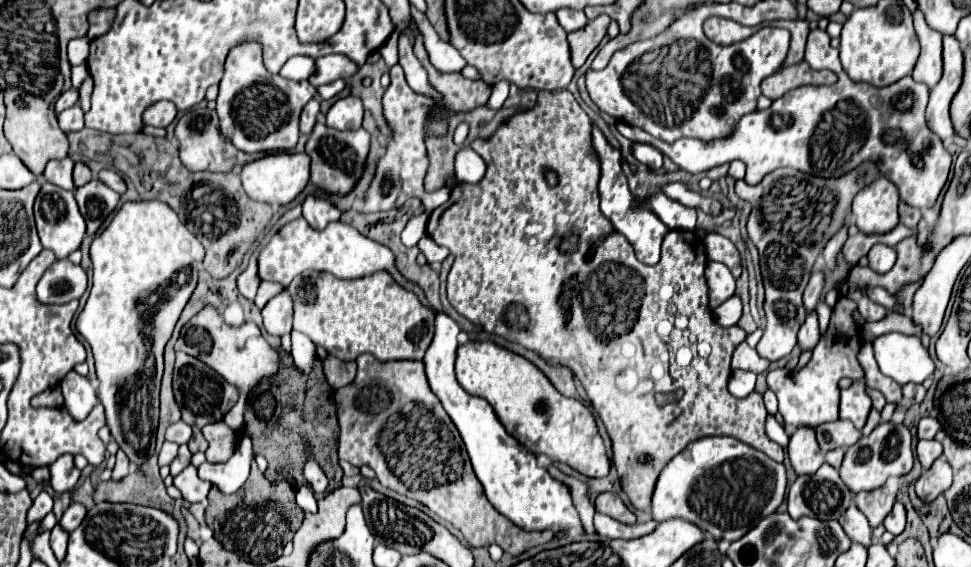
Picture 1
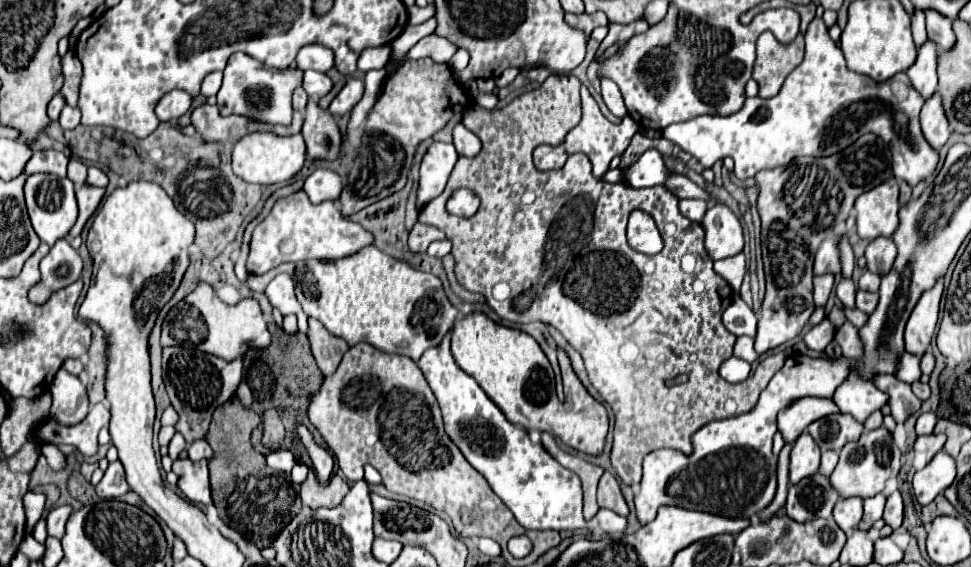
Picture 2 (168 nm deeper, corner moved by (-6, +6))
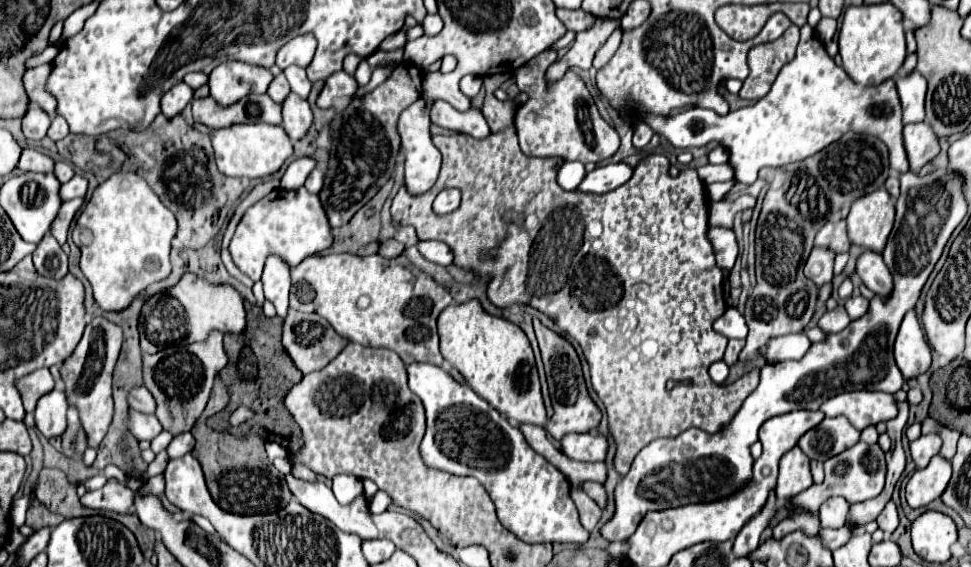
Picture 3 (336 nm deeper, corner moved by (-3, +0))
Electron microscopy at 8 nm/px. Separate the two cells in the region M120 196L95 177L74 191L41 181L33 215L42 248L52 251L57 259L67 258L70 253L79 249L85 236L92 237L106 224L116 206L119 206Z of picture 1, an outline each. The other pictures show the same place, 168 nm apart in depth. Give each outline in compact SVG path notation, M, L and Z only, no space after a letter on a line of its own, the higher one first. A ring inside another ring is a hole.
M93 177L83 187L75 188L75 199L86 222L86 236L99 232L119 206L120 194Z
M41 181L39 194L33 206L35 227L42 248L49 249L57 259L64 259L81 246L86 236L86 222L79 211L75 192Z

